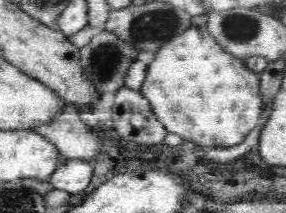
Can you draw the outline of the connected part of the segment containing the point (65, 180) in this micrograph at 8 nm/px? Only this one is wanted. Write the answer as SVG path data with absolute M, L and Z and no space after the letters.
M67 159L58 166L48 182L55 187L73 194L84 191L94 177L93 161L82 159Z

